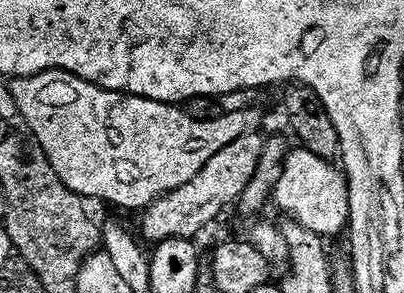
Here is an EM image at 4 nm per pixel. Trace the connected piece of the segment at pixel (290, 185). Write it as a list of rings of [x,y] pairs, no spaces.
[[[296,147],[287,154],[280,180],[274,187],[273,202],[288,215],[293,222],[329,239],[347,230],[350,221],[350,188],[346,174],[339,166],[304,148]]]

